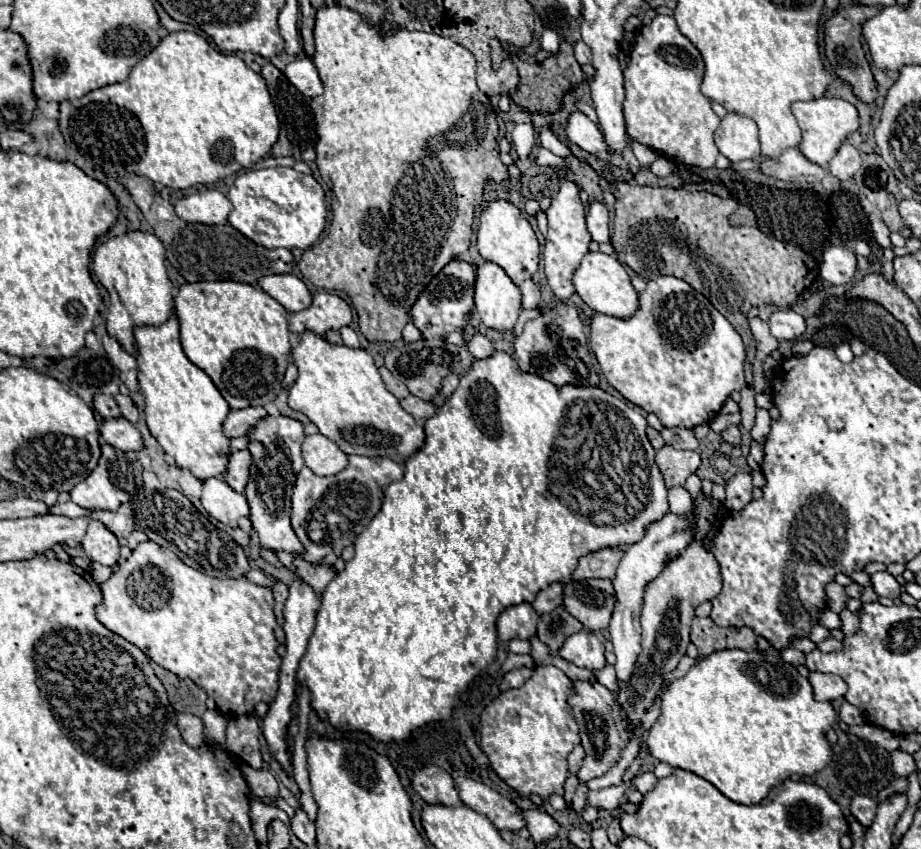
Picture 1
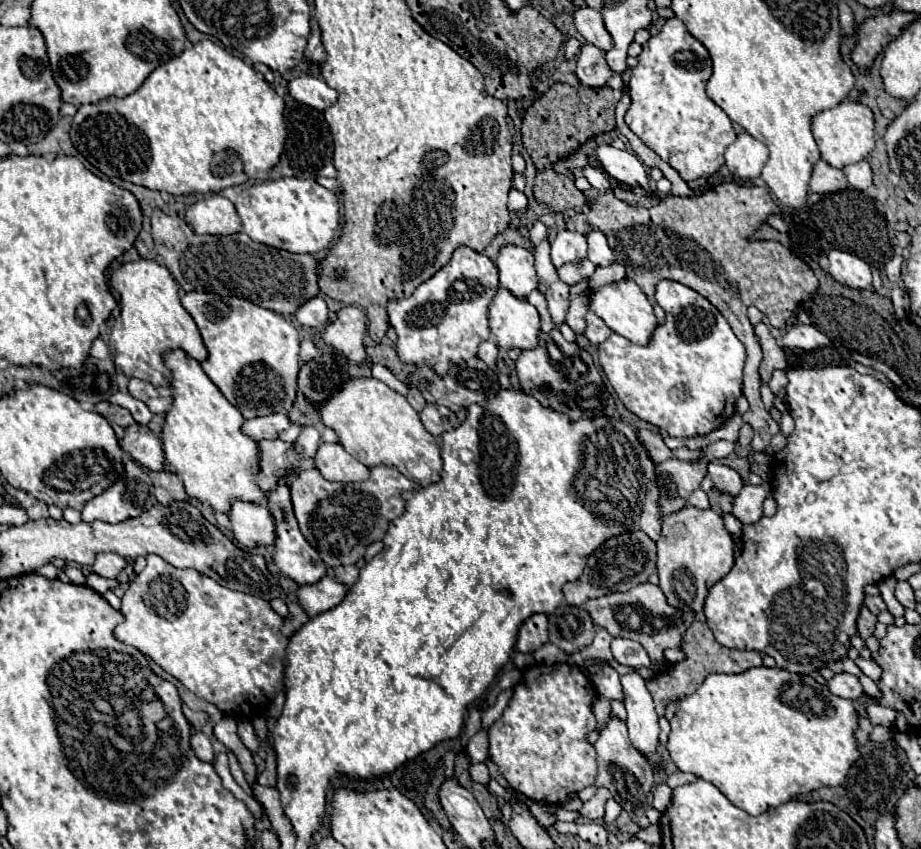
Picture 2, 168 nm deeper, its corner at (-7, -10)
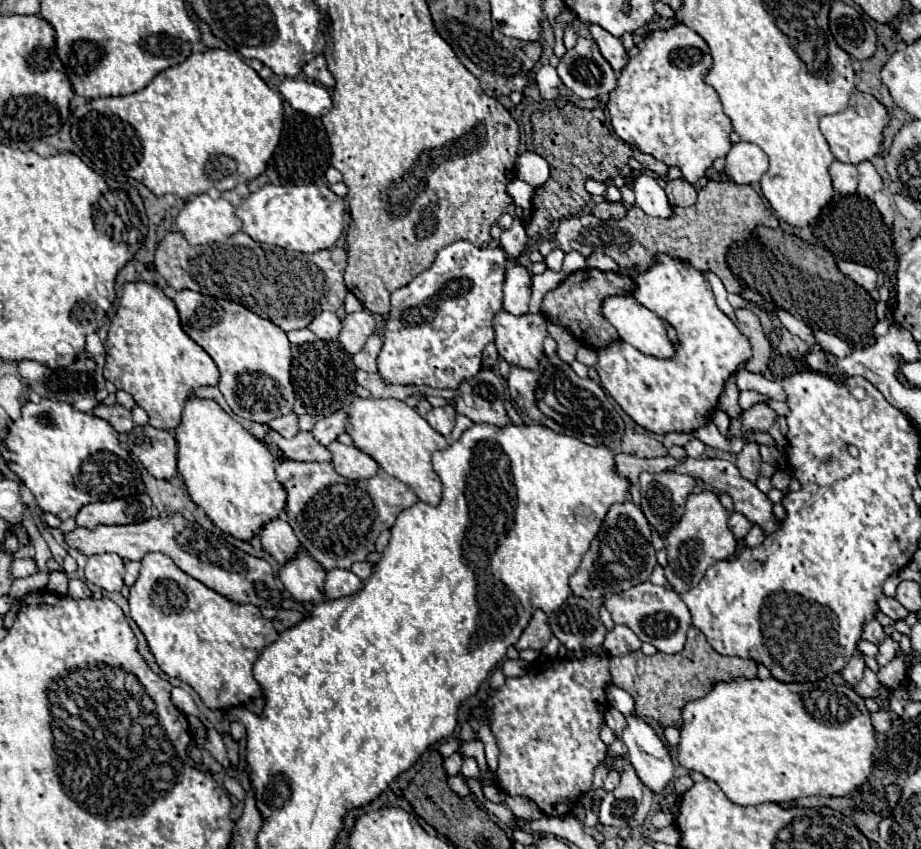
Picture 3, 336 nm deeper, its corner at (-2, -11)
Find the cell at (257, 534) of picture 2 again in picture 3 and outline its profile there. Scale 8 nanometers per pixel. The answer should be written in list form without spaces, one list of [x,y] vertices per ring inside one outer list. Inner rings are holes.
[[[274,519],[264,525],[264,529],[256,535],[256,539],[262,543],[262,547],[280,563],[294,559],[296,553],[302,549],[302,543],[296,539],[292,527],[288,521]]]

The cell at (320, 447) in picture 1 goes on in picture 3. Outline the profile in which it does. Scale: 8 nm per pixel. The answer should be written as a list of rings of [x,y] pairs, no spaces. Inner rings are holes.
[[[334,441],[328,445],[328,449],[332,451],[336,473],[346,479],[370,479],[380,469],[380,465],[370,455],[358,451],[354,445],[342,445],[340,441]]]

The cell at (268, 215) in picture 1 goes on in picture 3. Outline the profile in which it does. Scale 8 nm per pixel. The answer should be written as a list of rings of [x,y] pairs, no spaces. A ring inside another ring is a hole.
[[[266,185],[248,195],[236,209],[236,215],[242,219],[242,231],[254,241],[300,253],[330,249],[344,231],[344,213],[344,199],[326,185]]]

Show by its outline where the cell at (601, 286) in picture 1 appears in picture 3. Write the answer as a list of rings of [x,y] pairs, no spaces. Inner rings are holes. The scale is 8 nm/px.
[[[632,295],[606,297],[604,305],[602,305],[602,313],[616,327],[620,339],[626,341],[628,345],[636,347],[644,355],[652,355],[652,357],[658,357],[658,359],[670,359],[670,357],[674,357],[674,345],[668,339],[664,321],[656,313],[652,313],[650,309],[646,309],[644,305],[640,305]]]

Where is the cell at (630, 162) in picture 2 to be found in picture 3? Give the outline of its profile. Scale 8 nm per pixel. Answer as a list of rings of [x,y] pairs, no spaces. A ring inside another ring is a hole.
[[[640,175],[634,181],[634,193],[636,193],[636,207],[640,207],[644,213],[662,219],[674,213],[674,207],[670,205],[664,189],[656,183],[654,177]]]

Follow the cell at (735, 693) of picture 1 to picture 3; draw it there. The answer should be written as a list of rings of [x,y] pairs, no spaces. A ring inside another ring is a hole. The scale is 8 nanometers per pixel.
[[[770,677],[764,681],[736,679],[732,683],[716,683],[704,699],[686,703],[682,723],[680,765],[716,781],[732,803],[744,807],[766,801],[784,803],[810,795],[844,797],[868,779],[874,765],[876,733],[864,699],[850,687],[830,681],[782,683]]]

